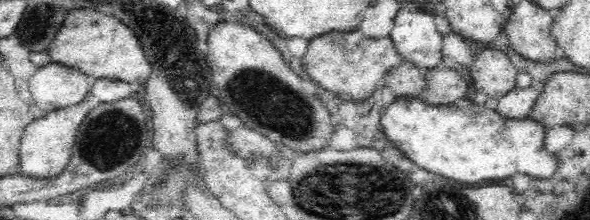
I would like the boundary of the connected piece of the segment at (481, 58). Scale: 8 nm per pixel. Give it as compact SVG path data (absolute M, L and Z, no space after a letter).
M491 48L475 53L469 69L476 91L497 100L515 88L519 72L507 54Z

